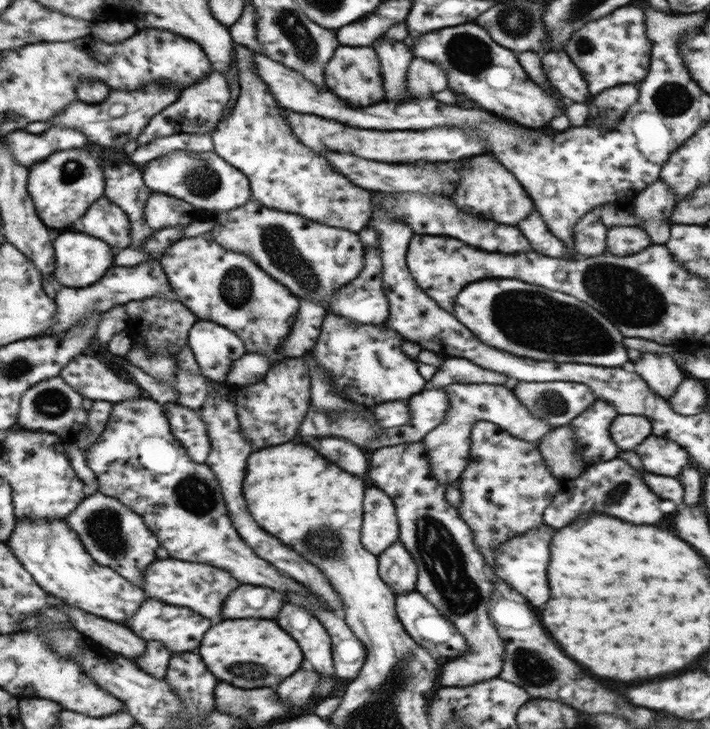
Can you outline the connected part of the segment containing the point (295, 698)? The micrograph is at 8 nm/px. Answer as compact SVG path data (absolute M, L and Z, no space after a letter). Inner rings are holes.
M300 668L278 686L278 694L284 702L292 706L304 706L314 694L316 686L318 686L318 674L312 670Z

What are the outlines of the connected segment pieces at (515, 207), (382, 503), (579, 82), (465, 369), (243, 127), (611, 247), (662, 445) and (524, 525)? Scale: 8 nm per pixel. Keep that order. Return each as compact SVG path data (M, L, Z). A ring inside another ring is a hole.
M490 153L466 157L460 162L462 177L460 177L456 194L450 197L458 209L514 227L532 213L535 206L520 181Z
M368 488L363 506L361 543L368 552L378 557L399 539L400 530L394 502L380 488Z
M564 49L541 53L542 68L551 86L560 96L576 103L590 99L586 79L581 70L572 62Z
M450 358L446 360L428 381L431 388L441 389L448 384L504 384L506 376L488 372L478 368L476 364L462 360L462 358Z
M238 43L233 44L233 50L236 50L240 96L228 118L221 120L214 132L211 132L213 152L248 177L253 199L266 208L292 212L314 223L358 234L369 227L372 220L371 191L352 184L346 176L336 172L322 155L313 152L298 140L283 112L283 107L279 106L266 81L256 73L256 63L252 57L253 50Z
M616 226L607 230L606 253L614 256L632 256L652 246L642 228Z
M652 436L636 446L636 452L648 472L678 476L690 458L685 447L664 437Z
M476 422L472 426L470 438L470 462L455 485L462 491L462 506L458 506L458 512L474 533L474 545L486 557L487 564L493 570L496 547L500 543L542 525L544 509L559 491L559 480L548 470L537 445L514 438L497 424Z

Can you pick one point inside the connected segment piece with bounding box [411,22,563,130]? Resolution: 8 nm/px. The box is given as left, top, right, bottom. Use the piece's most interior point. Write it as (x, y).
(489, 74)

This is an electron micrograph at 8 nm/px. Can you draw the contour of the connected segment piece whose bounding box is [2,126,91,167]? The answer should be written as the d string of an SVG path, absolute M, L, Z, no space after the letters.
M50 126L42 134L24 130L14 131L2 135L2 139L11 148L17 164L23 164L26 167L45 160L56 152L85 148L87 146L84 144L91 144L84 132L60 126Z

